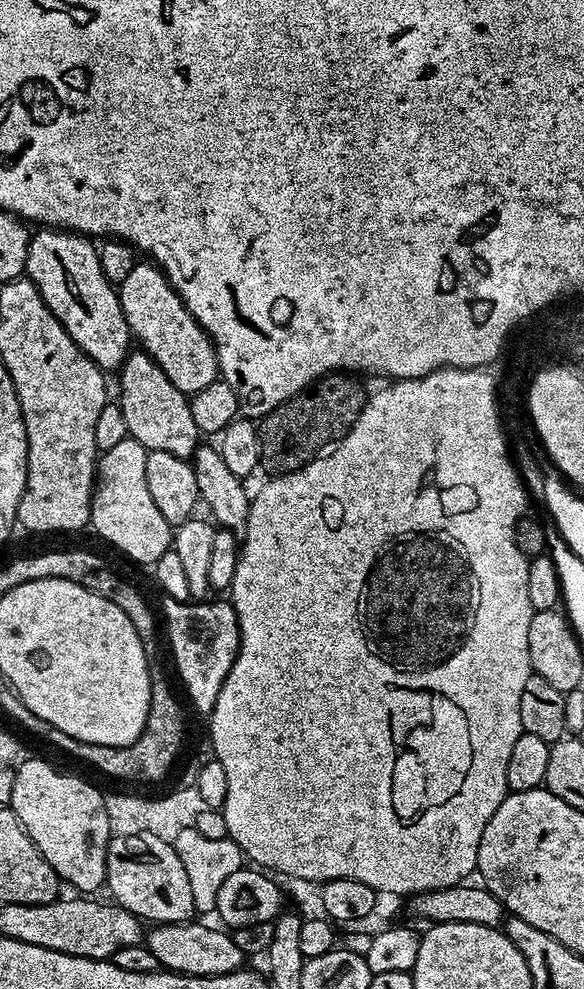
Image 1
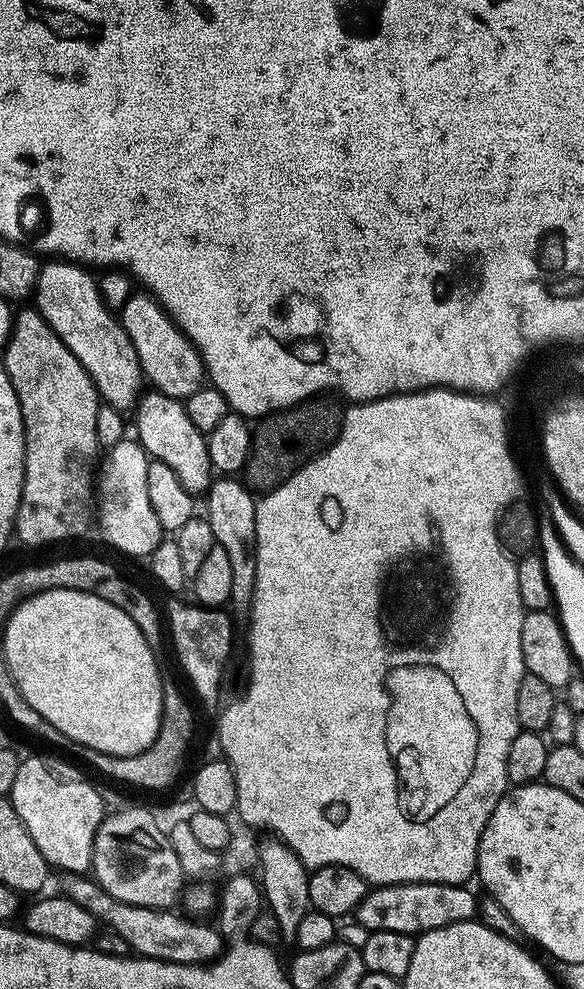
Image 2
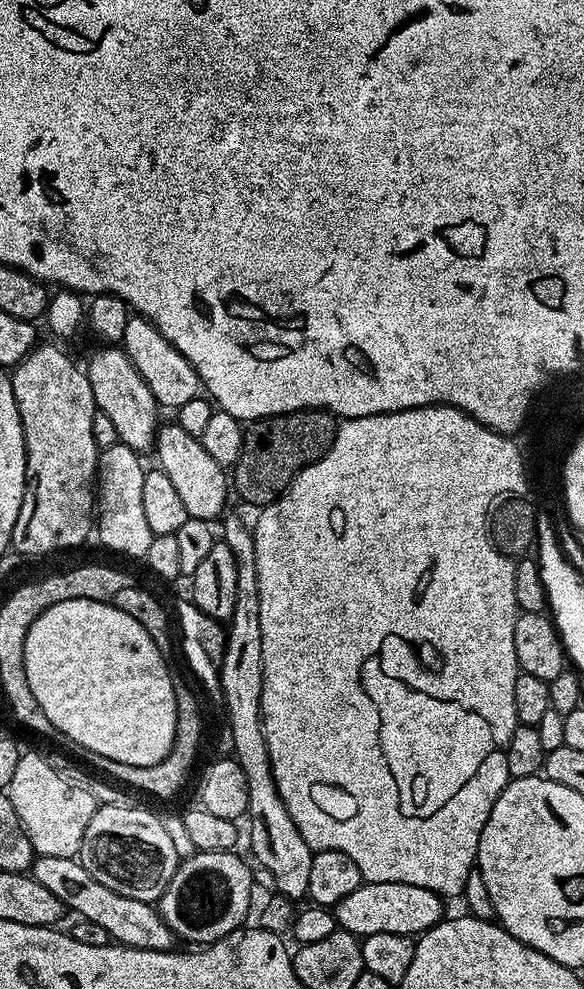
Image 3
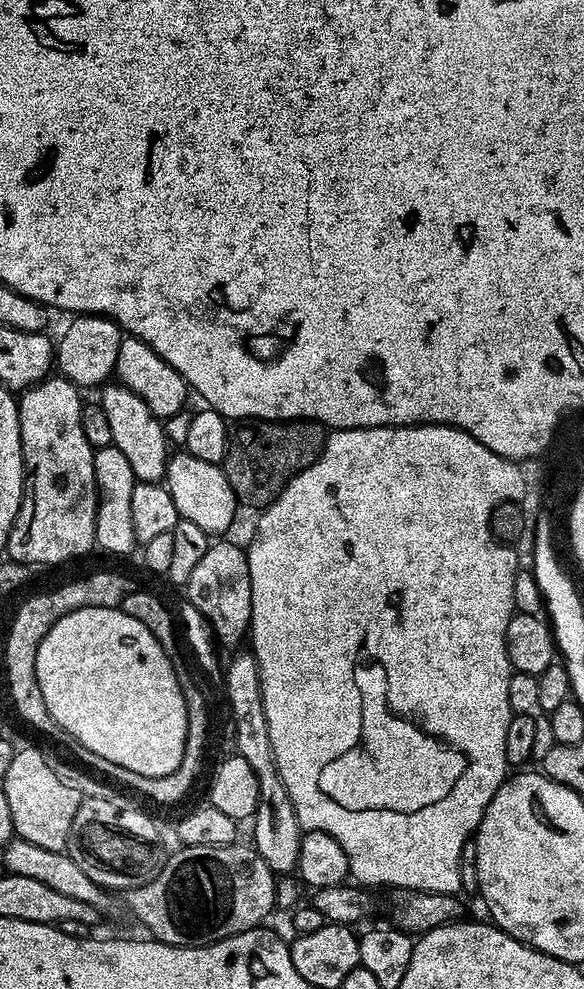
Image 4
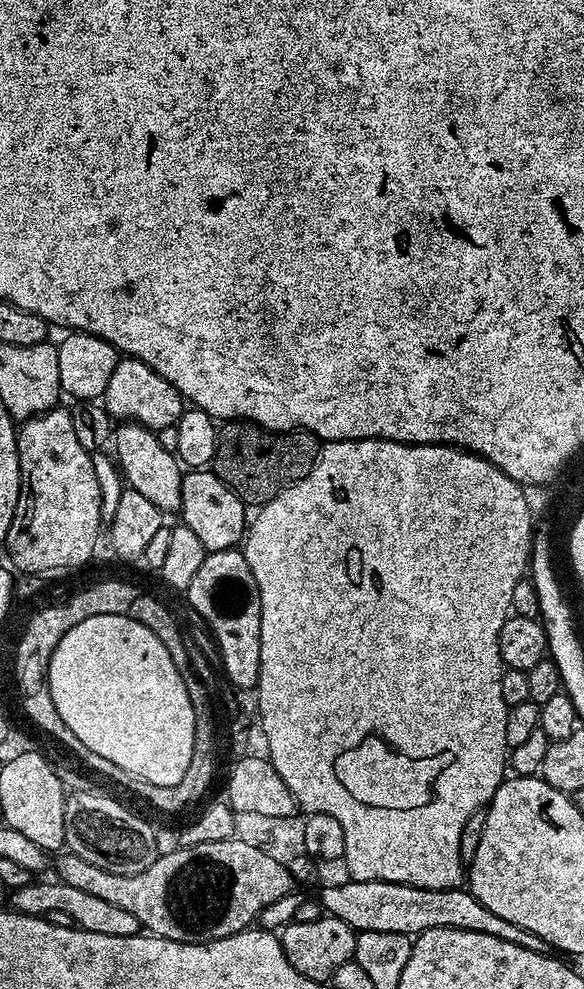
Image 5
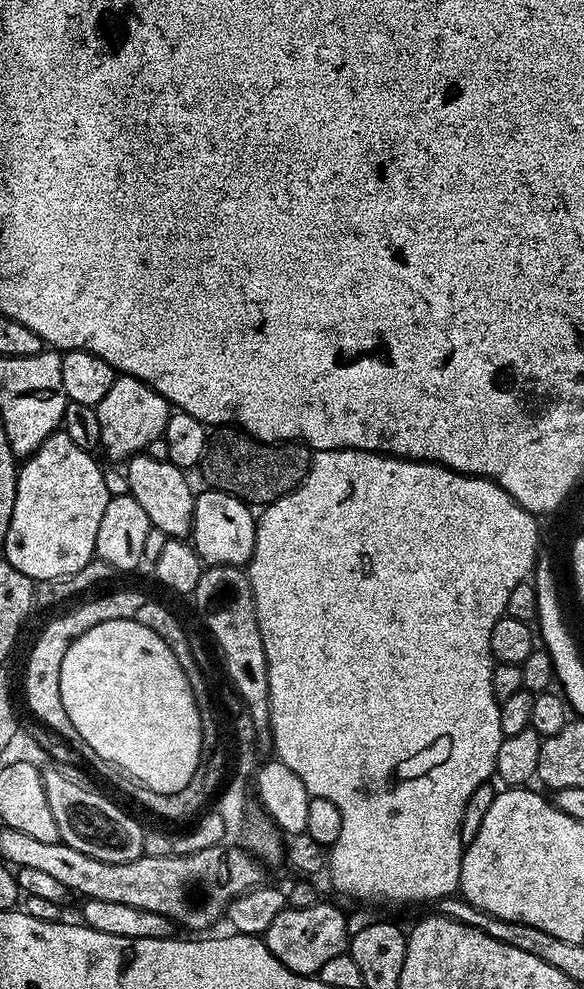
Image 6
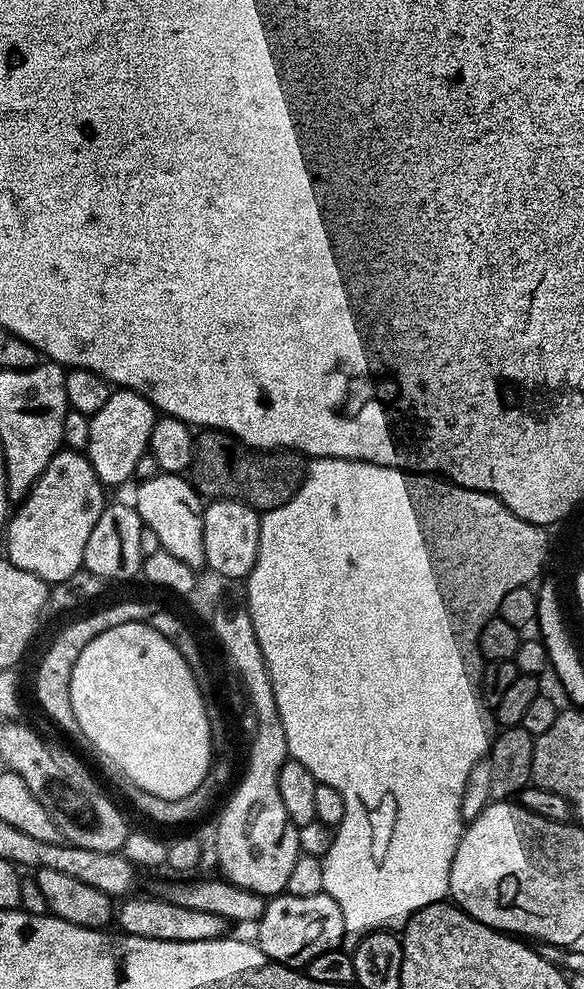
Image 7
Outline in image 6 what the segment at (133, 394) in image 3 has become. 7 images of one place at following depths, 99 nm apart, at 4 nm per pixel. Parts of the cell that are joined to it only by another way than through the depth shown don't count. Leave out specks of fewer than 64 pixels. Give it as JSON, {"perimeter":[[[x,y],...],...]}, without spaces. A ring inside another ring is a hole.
{"perimeter":[[[137,454],[127,461],[127,491],[146,510],[153,528],[162,530],[170,538],[184,538],[192,531],[192,515],[196,505],[196,496],[188,485],[185,469],[174,466],[167,458],[150,458],[146,454]]]}

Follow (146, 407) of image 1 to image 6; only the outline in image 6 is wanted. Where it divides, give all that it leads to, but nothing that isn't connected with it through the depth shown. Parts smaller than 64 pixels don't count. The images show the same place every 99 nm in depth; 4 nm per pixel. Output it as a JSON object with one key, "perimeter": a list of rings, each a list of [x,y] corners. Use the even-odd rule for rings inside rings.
{"perimeter":[[[204,490],[196,496],[192,515],[190,543],[205,565],[234,564],[244,566],[249,563],[256,545],[256,521],[253,509],[244,501],[225,492]]]}

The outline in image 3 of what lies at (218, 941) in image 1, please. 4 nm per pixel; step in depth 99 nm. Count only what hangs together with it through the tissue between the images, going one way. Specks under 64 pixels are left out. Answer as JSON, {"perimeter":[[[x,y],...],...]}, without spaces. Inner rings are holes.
{"perimeter":[[[36,856],[30,864],[30,875],[54,898],[63,902],[65,909],[71,910],[75,915],[94,922],[94,926],[102,926],[106,934],[118,944],[125,944],[128,948],[145,948],[146,950],[158,950],[159,952],[171,952],[177,943],[177,936],[164,921],[164,917],[152,904],[142,902],[138,898],[126,898],[110,886],[102,886],[81,866],[76,858],[50,858],[49,856]]]}

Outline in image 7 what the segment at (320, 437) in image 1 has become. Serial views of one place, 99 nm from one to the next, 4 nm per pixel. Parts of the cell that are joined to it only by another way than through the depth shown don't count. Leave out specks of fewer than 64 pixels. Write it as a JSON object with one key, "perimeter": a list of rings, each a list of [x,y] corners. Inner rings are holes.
{"perimeter":[[[204,430],[195,437],[196,449],[190,469],[190,483],[201,497],[233,500],[263,514],[290,502],[304,481],[306,460],[295,450],[257,450],[219,430]]]}

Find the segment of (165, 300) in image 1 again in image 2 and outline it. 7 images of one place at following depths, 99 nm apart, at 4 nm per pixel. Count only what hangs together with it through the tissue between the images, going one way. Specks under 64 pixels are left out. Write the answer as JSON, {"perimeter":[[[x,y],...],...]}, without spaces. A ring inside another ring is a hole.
{"perimeter":[[[144,290],[133,291],[128,301],[119,308],[118,319],[130,342],[134,342],[134,350],[138,350],[145,381],[155,391],[183,402],[190,394],[194,394],[194,390],[205,387],[206,373],[198,350],[168,317],[155,296]]]}

